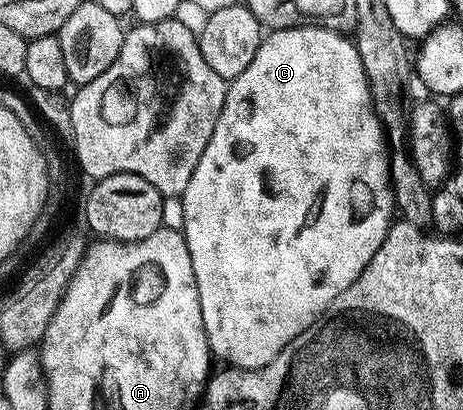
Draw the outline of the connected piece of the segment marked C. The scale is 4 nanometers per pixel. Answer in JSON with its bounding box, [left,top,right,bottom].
[181,27,397,367]

